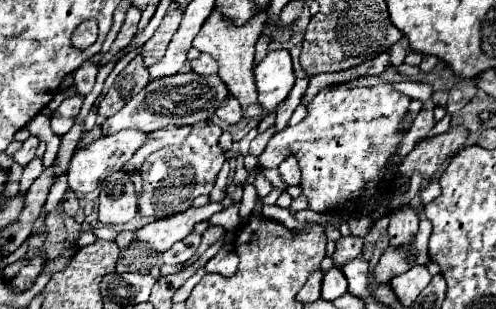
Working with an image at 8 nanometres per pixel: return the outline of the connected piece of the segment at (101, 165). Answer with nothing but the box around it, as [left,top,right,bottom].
[68,130,148,194]

